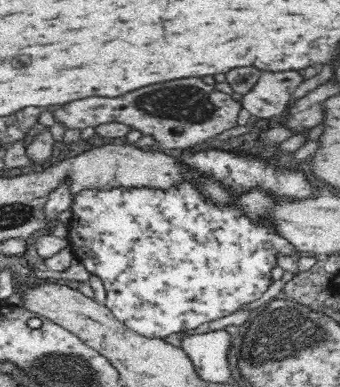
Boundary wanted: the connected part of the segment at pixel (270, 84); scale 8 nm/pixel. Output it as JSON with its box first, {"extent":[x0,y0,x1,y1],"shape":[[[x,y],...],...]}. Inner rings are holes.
{"extent":[242,72,304,119],"shape":[[[263,72],[255,86],[242,96],[242,106],[261,119],[280,118],[292,104],[293,91],[304,79],[299,72]]]}

